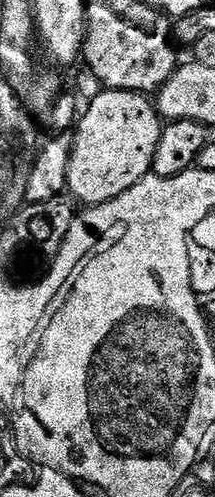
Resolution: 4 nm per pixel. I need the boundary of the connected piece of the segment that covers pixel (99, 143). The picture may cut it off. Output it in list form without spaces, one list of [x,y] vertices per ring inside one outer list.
[[[110,91],[87,100],[72,135],[67,194],[85,208],[114,201],[149,174],[162,130],[155,102],[138,91]]]

